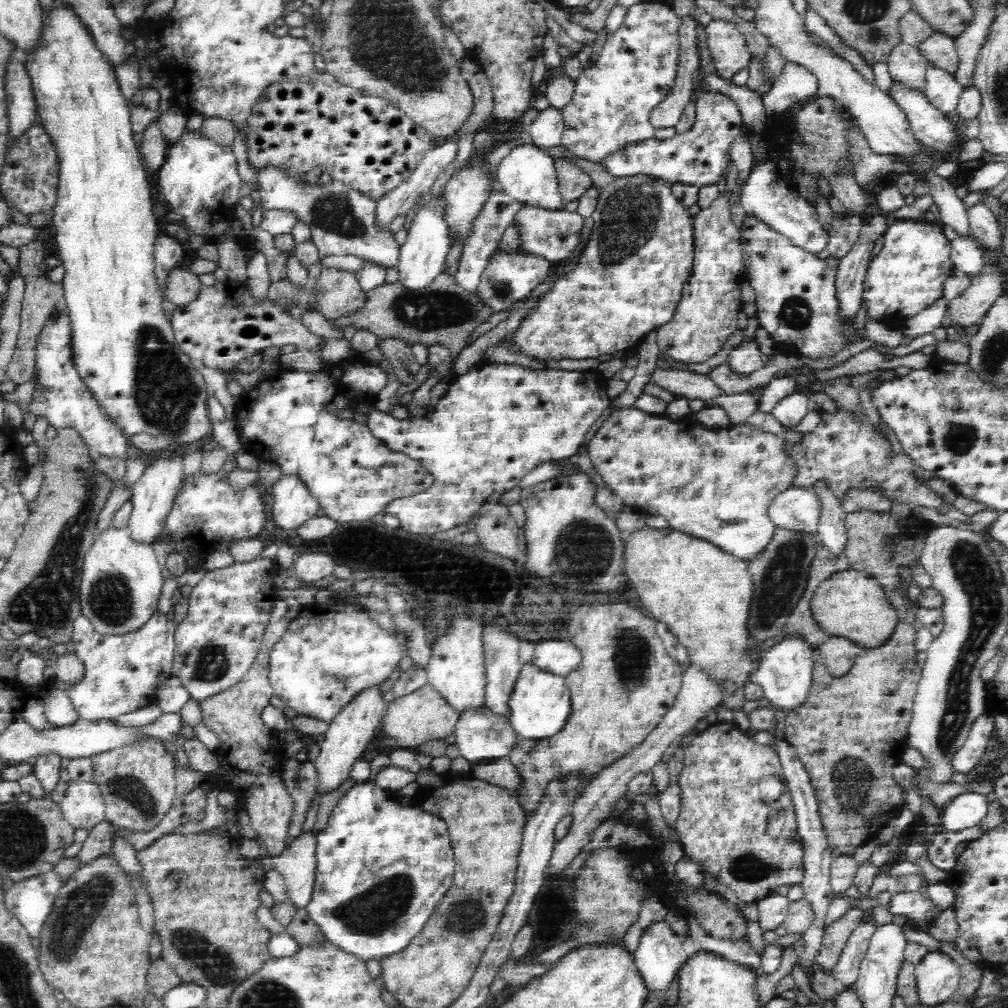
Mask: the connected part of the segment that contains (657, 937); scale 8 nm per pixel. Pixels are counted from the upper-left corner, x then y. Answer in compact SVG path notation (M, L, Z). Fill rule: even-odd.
M664 919L659 922L650 924L644 929L639 944L634 954L634 962L642 979L647 994L658 994L654 996L655 999L660 998L660 994L664 990L668 990L668 986L672 986L676 974L679 974L679 968L682 962L686 960L686 954L682 950L682 941L678 935L672 931Z

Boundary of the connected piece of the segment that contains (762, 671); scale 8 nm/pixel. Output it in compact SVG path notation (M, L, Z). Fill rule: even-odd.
M786 635L764 654L760 668L753 674L751 682L762 689L764 698L772 704L771 708L775 712L790 714L796 712L808 700L814 663L812 650L806 641L802 638L789 638Z

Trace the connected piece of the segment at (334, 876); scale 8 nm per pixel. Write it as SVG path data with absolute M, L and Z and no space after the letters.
M358 782L352 788L348 788L332 812L328 826L316 834L316 870L314 890L311 899L305 906L308 916L320 928L321 933L327 939L330 945L343 950L345 953L352 954L362 962L370 962L370 960L382 961L383 958L388 958L393 954L402 952L410 942L421 930L424 928L426 921L434 912L436 905L441 898L448 893L450 886L453 884L453 876L455 873L455 858L452 850L450 833L448 833L447 823L439 818L436 814L431 814L426 810L420 808L418 803L404 806L397 794L385 790L375 784L374 782Z

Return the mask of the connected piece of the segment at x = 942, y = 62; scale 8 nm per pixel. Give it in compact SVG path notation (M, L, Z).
M934 31L920 42L918 48L928 62L946 70L950 75L956 74L959 68L959 58L952 37L940 31Z

